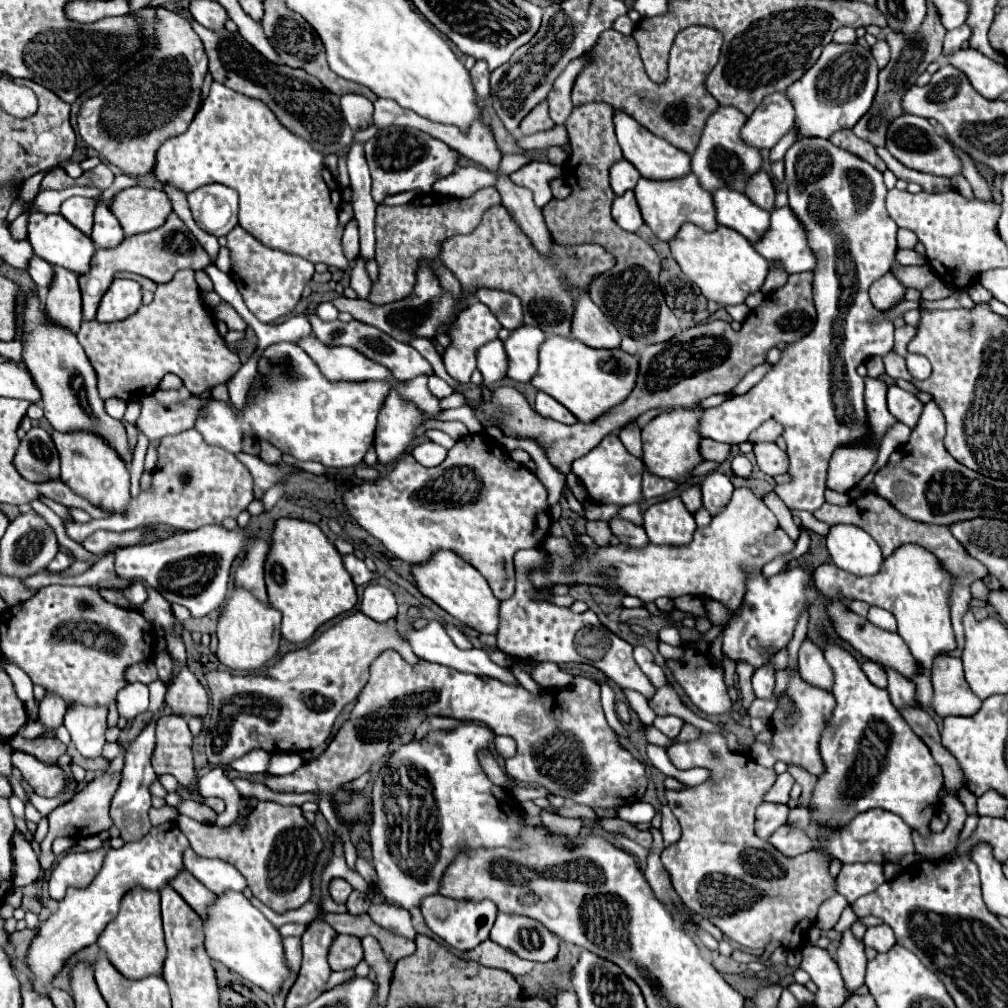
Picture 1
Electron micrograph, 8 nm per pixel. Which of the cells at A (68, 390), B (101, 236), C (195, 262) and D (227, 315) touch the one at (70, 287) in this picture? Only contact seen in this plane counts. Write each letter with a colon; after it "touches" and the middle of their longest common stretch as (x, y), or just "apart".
A: touches (55, 321)
B: apart
C: touches (80, 297)
D: apart

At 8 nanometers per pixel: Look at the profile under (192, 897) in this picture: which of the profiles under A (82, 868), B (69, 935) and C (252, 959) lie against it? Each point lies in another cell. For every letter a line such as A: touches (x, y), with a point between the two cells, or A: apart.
A: apart
B: touches (175, 875)
C: touches (207, 906)

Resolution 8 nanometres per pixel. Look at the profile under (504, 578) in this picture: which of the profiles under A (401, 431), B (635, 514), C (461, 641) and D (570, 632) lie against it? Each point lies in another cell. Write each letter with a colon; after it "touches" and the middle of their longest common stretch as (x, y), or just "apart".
A: touches (400, 456)
B: apart
C: apart
D: touches (514, 569)

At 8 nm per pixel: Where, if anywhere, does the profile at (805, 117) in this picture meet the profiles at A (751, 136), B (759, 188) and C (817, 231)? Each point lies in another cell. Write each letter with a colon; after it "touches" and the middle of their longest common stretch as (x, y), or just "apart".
A: touches (791, 106)
B: apart
C: touches (813, 137)

